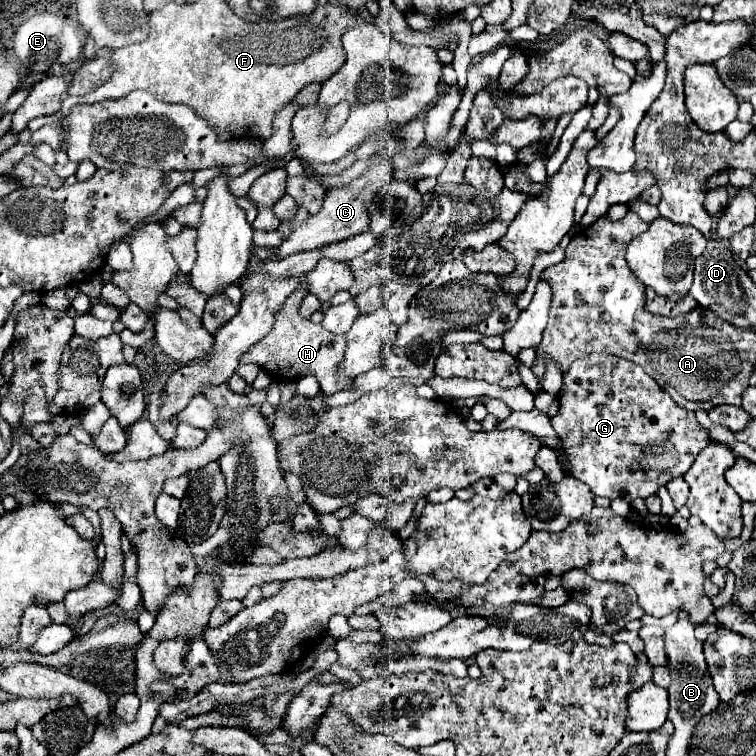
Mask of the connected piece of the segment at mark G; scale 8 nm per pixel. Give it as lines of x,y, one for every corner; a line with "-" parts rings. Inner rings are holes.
592,352
590,356
574,360
564,378
560,412
552,418
552,426
562,438
570,474
588,484
596,496
606,496
610,500
618,496
632,500
656,494
660,486
666,486
672,478
686,474
696,454
710,444
708,428
698,424
692,410
678,406
638,364
608,352

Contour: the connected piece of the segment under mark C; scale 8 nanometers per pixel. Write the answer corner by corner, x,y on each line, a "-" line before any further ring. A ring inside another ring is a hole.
376,158
374,164
370,166
370,170
368,170
366,174
362,174
362,176
356,178
356,180
352,180
352,190
334,188
334,190
326,192
326,198
324,198
324,204
322,204
320,212
310,214
302,224
298,224
298,226
280,242
280,246
270,248
270,258
272,258
272,256
276,256
276,258
286,258
286,256
296,254
296,252
316,250
316,248
322,248
322,246
328,246
328,244
334,244
334,242
342,242
342,240
346,240
346,238
352,238
352,236
364,232
364,230
368,228
368,224
370,224
366,206
368,206
368,202
372,200
372,196
374,196
378,190
382,190
384,186
390,184
392,172
394,172
394,164
390,162
390,158

